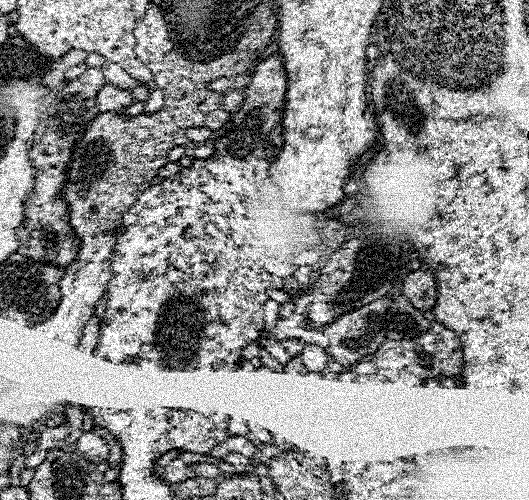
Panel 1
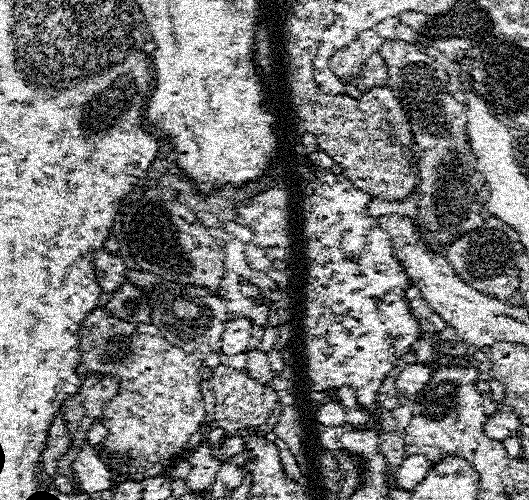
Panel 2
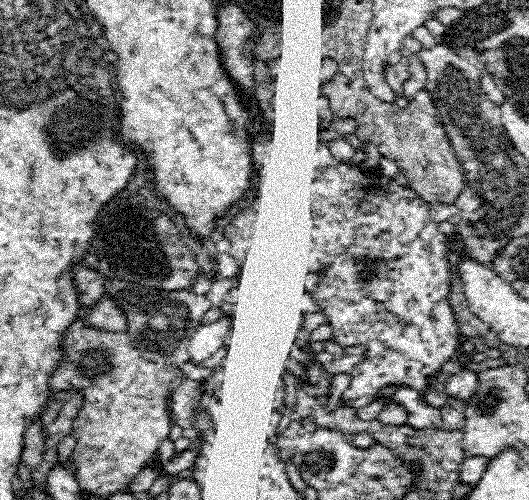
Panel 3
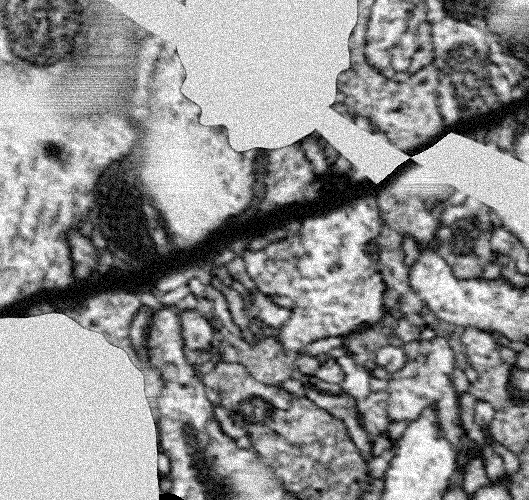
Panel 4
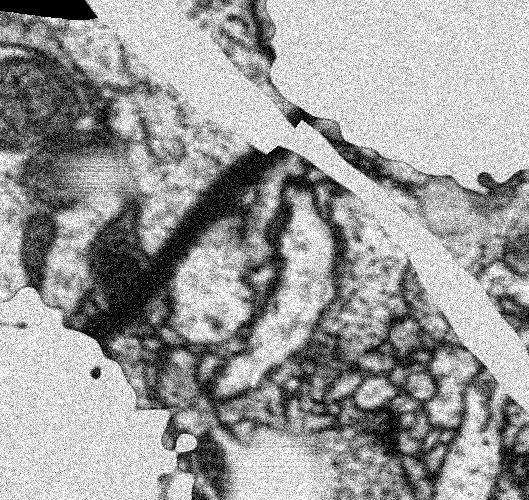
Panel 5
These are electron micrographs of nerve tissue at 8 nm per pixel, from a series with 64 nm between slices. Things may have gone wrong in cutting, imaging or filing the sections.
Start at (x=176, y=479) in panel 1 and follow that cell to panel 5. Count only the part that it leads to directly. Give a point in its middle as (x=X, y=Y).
(x=375, y=393)

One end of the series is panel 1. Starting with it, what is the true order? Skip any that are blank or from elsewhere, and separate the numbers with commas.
1, 2, 3, 4, 5

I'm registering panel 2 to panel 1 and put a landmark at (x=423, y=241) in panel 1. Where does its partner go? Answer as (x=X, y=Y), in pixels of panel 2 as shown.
(x=105, y=218)

